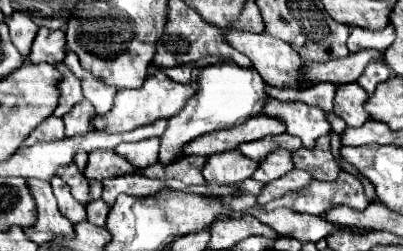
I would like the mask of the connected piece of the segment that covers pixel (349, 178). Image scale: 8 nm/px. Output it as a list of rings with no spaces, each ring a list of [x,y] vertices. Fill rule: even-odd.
[[[340,172],[338,180],[334,182],[310,182],[306,190],[298,190],[294,194],[284,194],[282,198],[276,198],[264,206],[264,210],[276,210],[276,208],[292,208],[302,214],[314,214],[322,216],[330,206],[346,204],[354,210],[364,210],[370,200],[364,194],[362,182],[346,172]]]

